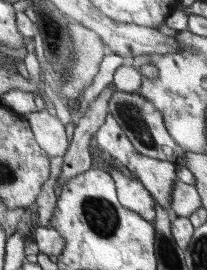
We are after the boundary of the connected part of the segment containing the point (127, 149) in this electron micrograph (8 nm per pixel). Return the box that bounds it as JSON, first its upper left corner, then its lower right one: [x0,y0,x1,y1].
[93,114,176,217]

